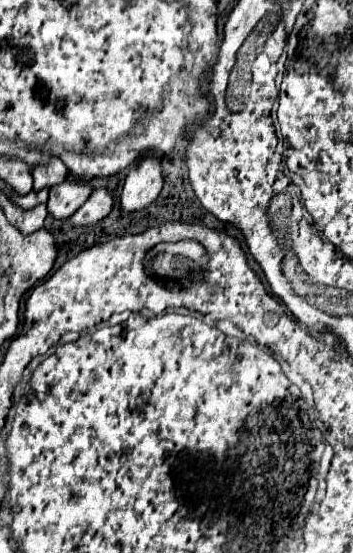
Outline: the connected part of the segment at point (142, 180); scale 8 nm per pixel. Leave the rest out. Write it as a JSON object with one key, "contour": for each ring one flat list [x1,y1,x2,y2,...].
{"contour":[[154,155,140,161,130,173,126,175,124,189,120,195,120,207,124,211,142,211,162,191,162,169]]}

